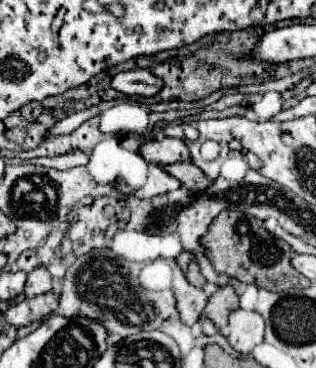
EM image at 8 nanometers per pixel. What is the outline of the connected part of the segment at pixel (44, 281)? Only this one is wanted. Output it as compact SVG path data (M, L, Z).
M41 265L29 273L27 283L25 283L25 297L35 297L41 293L49 293L49 291L51 291L51 275Z

